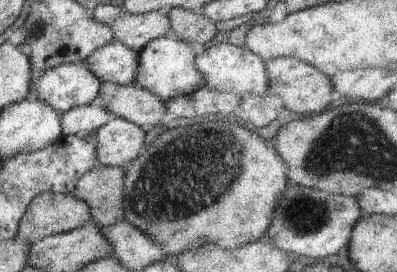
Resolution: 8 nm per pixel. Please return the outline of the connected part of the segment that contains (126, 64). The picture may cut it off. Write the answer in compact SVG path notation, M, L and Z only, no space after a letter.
M113 41L85 62L105 82L131 85L137 82L140 54L123 42Z

